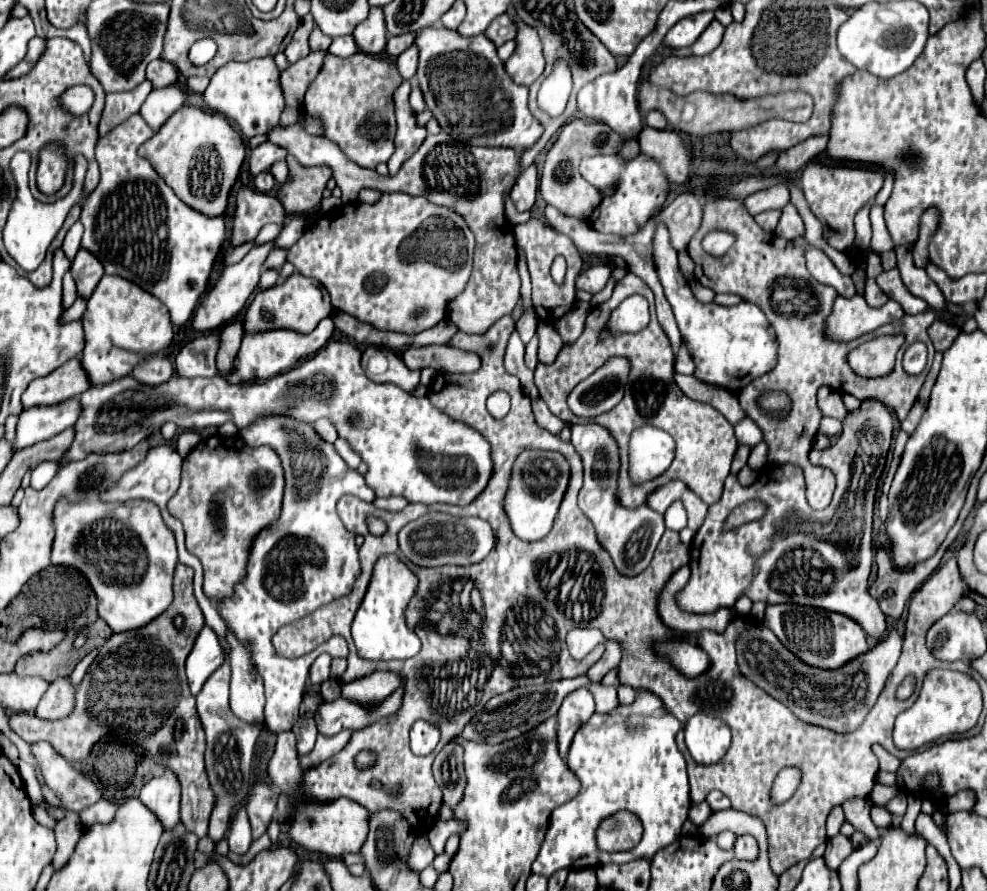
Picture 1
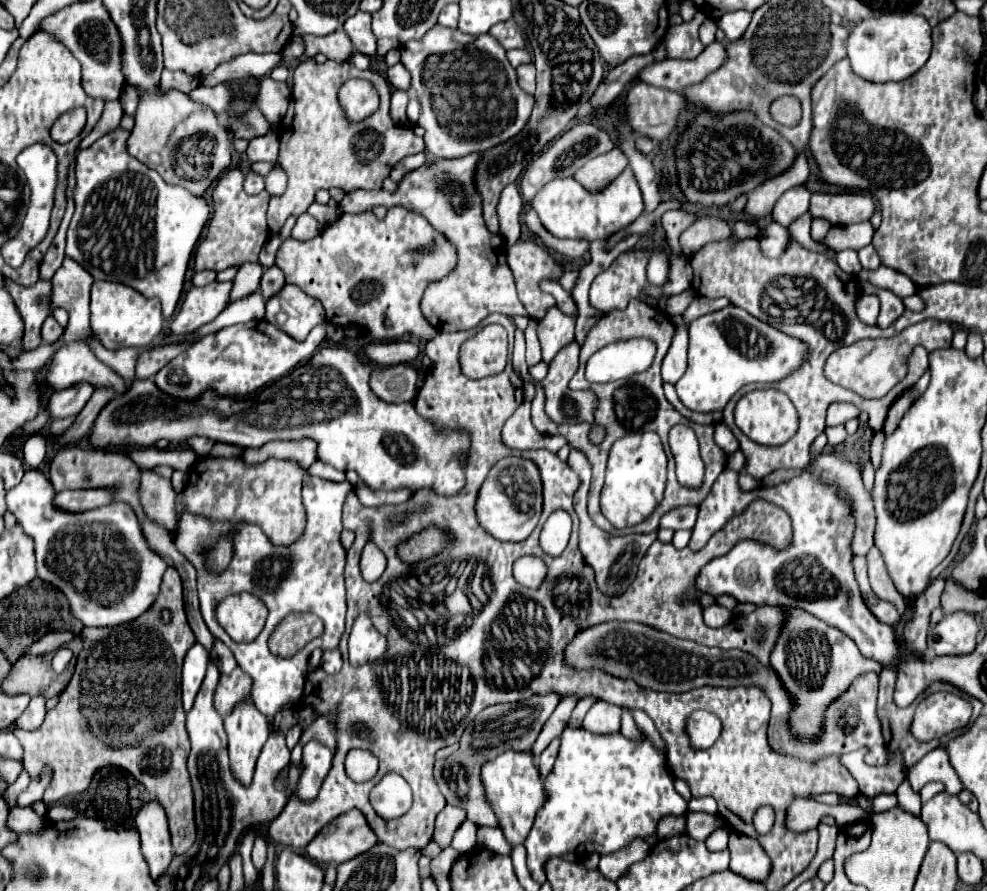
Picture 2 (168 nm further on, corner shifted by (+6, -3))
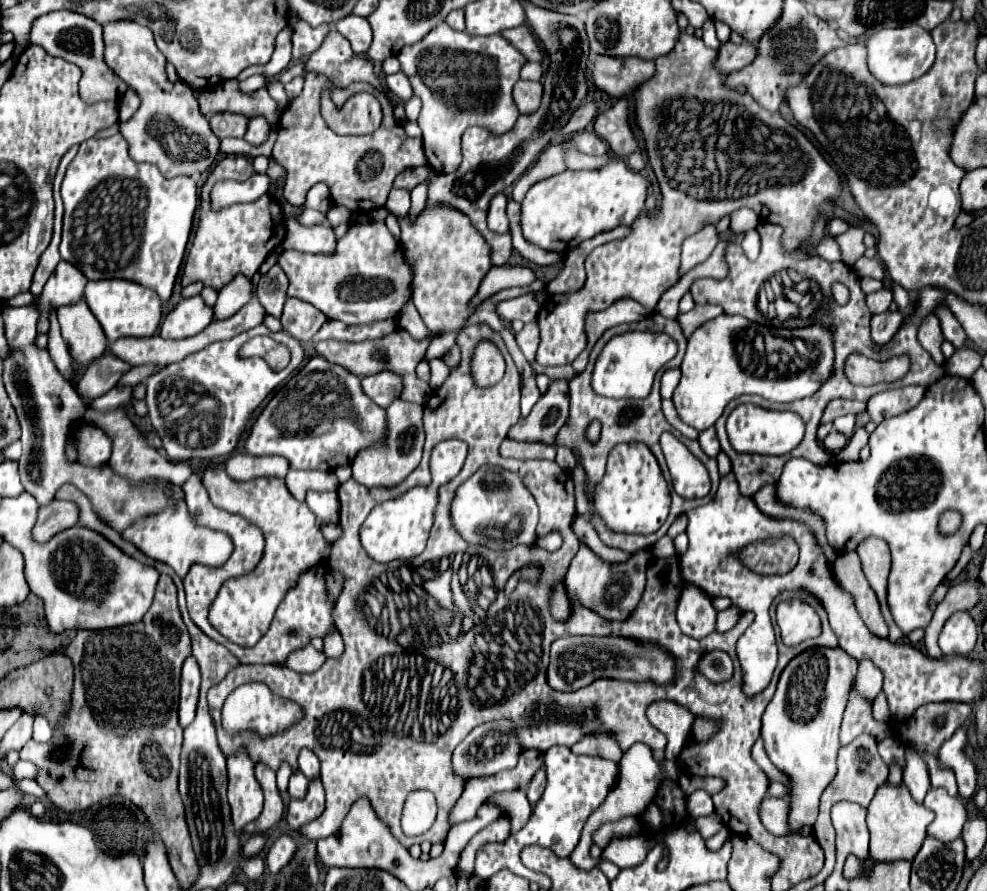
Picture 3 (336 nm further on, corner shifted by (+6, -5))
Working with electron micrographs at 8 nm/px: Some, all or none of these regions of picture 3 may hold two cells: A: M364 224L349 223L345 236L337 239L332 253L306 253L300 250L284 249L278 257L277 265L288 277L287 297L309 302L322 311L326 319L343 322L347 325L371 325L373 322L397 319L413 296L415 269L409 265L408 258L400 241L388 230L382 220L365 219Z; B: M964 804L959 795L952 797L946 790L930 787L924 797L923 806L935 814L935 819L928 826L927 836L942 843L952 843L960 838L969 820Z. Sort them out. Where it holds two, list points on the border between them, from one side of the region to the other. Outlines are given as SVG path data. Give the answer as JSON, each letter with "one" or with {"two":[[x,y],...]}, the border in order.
{"A":"one","B":"one"}

